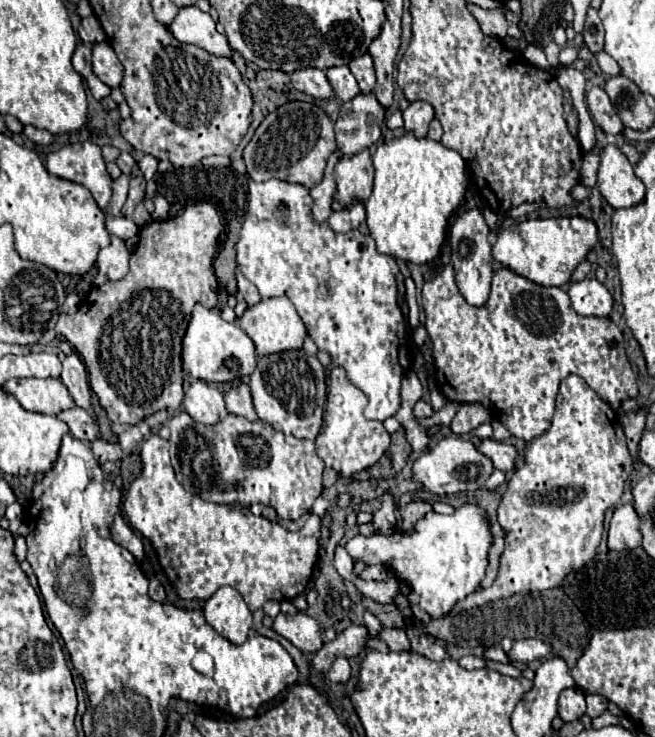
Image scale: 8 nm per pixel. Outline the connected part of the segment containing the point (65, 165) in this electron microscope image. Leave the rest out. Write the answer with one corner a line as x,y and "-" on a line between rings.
77,142
51,152
45,160
45,168
57,178
85,186
101,210
105,210
109,204
113,180
105,170
105,160
97,144

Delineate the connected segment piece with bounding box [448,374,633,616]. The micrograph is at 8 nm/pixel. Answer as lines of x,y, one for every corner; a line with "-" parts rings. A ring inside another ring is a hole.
571,374
561,382
557,394
555,416
551,428
527,442
525,446
525,464
515,470
513,478
507,484
507,492
499,506
499,524
505,528
505,540
509,542
499,564
499,576
491,588
479,590
455,605
448,614
455,616
463,610
489,604
491,600
509,598
517,593
544,591
555,588
571,572
581,568
591,556
595,556
601,532
603,532
605,510
619,502
625,482
633,472
633,458
629,456
625,434
619,422
619,414
591,390
583,378

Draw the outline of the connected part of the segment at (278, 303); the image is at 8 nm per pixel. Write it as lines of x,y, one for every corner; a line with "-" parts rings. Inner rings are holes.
269,298
261,300
259,304
251,306
245,310
243,316
235,320
235,324
247,332
247,336
255,342
257,354
267,356
273,352
283,352
283,350
297,350
303,346
303,338
307,334
295,306
287,298

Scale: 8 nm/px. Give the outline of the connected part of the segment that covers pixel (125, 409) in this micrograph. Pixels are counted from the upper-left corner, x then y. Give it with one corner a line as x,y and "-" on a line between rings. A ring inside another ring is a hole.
203,202
185,208
179,215
149,222
141,230
137,250
129,260
129,274
117,282
105,282
93,288
87,302
79,306
77,314
61,314
54,327
81,356
89,372
91,390
97,394
111,422
137,424
157,410
177,410
183,400
183,370
181,370
181,338
197,302
207,308
217,304
217,278
213,272
213,258
217,254
217,238
223,230
217,210

